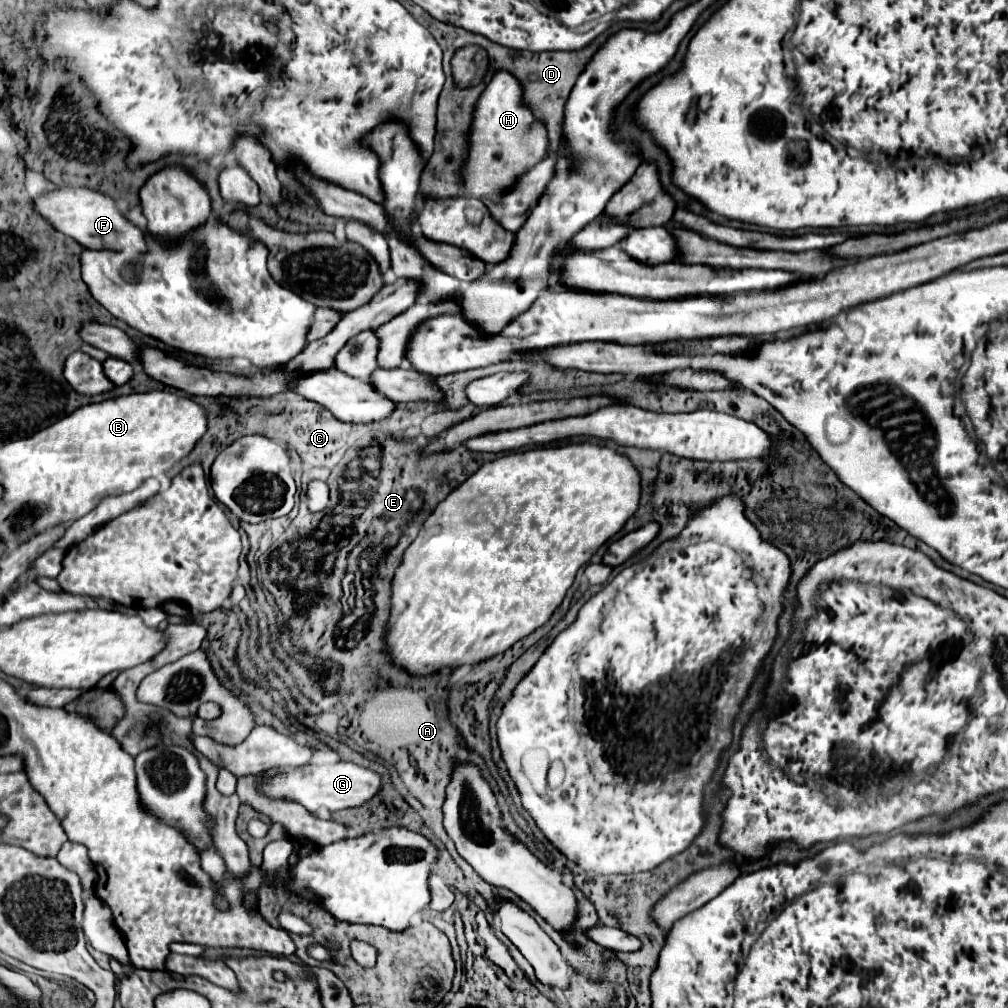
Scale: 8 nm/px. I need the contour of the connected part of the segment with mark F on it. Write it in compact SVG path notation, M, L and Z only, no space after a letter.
M60 188L36 198L34 206L56 230L76 238L88 250L120 252L124 248L132 248L136 254L148 252L148 236L144 234L144 230L130 222L112 198L100 192L88 188Z

